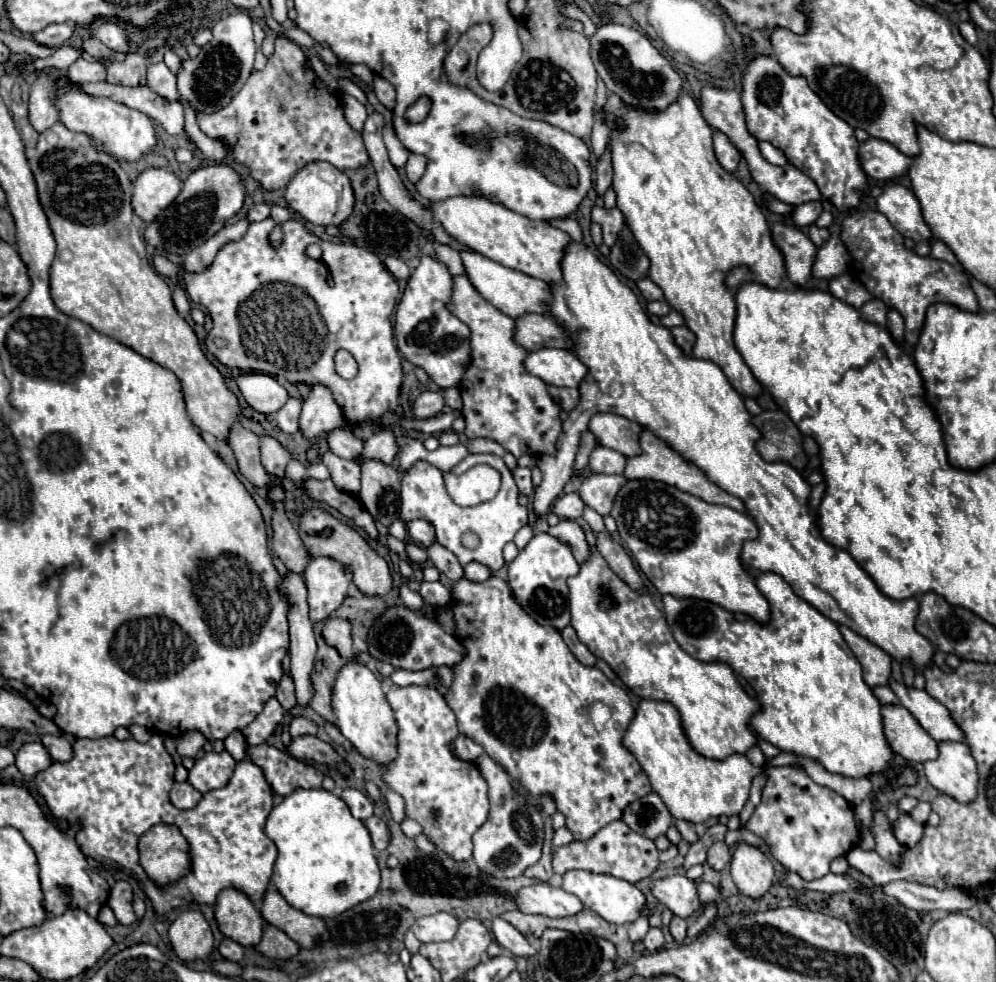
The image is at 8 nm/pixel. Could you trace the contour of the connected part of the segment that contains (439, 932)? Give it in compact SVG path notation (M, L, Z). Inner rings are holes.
M434 913L428 917L420 917L412 925L412 933L422 941L422 943L432 943L432 941L448 941L452 935L456 935L458 919L450 913Z

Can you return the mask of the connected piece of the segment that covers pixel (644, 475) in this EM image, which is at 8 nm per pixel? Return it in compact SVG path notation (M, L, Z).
M642 429L642 433L640 433L640 449L642 449L640 455L626 457L626 469L624 469L624 477L626 479L654 479L654 481L662 481L662 483L678 487L680 491L686 491L690 495L700 497L706 503L720 503L720 505L728 505L728 507L732 507L736 511L744 511L744 503L740 499L736 499L734 495L728 495L716 483L708 481L708 477L696 465L690 465L688 461L684 461L676 451L672 451L668 445L664 445L652 431Z

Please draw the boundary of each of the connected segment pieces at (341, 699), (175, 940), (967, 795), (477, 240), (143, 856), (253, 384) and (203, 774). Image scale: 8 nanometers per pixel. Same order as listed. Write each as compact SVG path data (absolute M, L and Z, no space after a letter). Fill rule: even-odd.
M350 661L338 671L332 687L332 711L336 715L336 727L364 757L384 763L384 759L396 755L396 719L392 719L380 679L366 665Z
M196 909L182 911L168 929L170 943L176 955L184 961L206 959L214 947L212 929L206 917Z
M940 741L938 757L924 763L924 773L932 787L960 799L960 803L976 797L976 761L966 743Z
M452 197L434 201L430 203L430 211L432 219L440 223L452 239L472 247L474 251L480 251L488 259L504 263L506 267L516 267L516 271L524 271L526 275L546 283L560 279L560 247L564 247L564 239L570 237L550 223L532 221L484 197Z
M156 825L148 829L140 837L138 849L140 849L140 865L144 867L148 877L154 879L158 885L174 883L180 875L188 873L188 843L180 835L180 831L176 831L176 827L172 825Z
M262 373L240 375L238 387L246 403L264 415L278 411L288 401L286 389L270 375L262 375Z
M210 751L194 763L188 775L188 783L192 783L192 787L196 787L200 793L208 793L212 789L224 787L224 783L228 783L228 779L232 777L234 767L236 761L228 751Z

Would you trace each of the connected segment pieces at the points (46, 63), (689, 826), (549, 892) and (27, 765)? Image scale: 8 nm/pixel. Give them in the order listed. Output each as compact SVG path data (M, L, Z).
M60 47L60 49L56 49L56 53L52 55L52 57L48 57L48 59L42 59L42 61L34 61L32 65L26 65L26 69L28 71L42 71L42 69L56 69L56 71L60 71L60 73L66 73L66 69L76 61L76 59L80 59L82 55L80 53L72 53L72 49L70 47Z
M711 818L708 821L699 824L690 823L690 821L682 821L682 819L676 819L676 821L674 821L676 829L682 833L682 837L684 837L688 843L696 843L709 827L717 823L717 818Z
M534 883L522 887L516 893L514 901L522 913L540 913L546 917L570 917L584 909L576 895L548 883Z
M26 743L16 753L16 767L22 775L34 777L52 765L52 757L42 743Z

